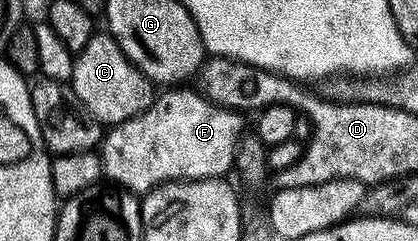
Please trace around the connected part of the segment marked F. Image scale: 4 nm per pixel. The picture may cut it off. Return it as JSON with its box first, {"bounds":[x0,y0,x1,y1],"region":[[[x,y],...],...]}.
{"bounds":[100,85,244,193],"region":[[[178,85],[155,98],[153,105],[136,117],[113,124],[103,134],[100,144],[103,176],[111,184],[135,193],[145,193],[160,183],[175,179],[217,179],[233,168],[234,154],[238,152],[238,138],[244,133],[243,116],[230,107],[216,105],[201,91]]]}

